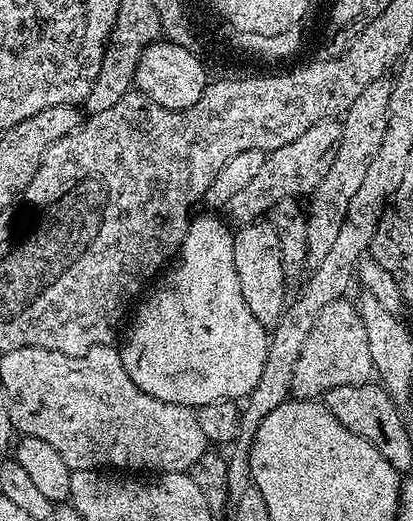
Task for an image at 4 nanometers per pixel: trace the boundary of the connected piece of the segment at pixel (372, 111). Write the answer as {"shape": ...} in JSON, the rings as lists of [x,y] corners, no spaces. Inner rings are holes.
{"shape":[[[382,78],[371,82],[371,86],[367,86],[367,90],[363,90],[363,94],[359,94],[359,98],[355,98],[355,102],[351,102],[351,106],[343,114],[339,154],[335,154],[331,170],[327,170],[323,182],[319,182],[319,186],[307,200],[305,221],[310,261],[321,260],[334,245],[335,238],[342,229],[343,218],[347,215],[347,206],[359,191],[371,160],[379,154],[379,146],[383,143],[383,134],[386,133],[388,126],[391,92],[392,83],[388,79]]]}

